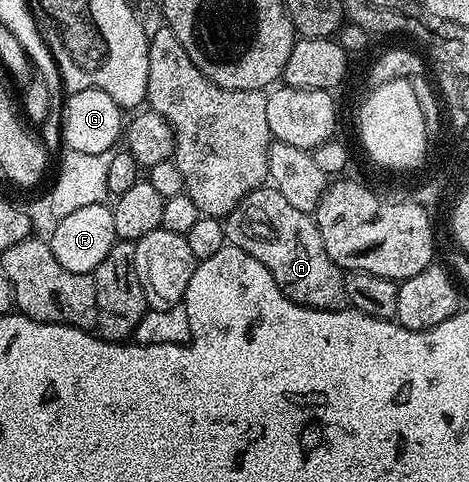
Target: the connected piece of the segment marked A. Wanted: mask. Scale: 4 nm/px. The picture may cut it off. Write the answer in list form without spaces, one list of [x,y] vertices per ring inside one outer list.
[[[264,184],[249,192],[249,196],[245,196],[245,200],[222,219],[222,223],[224,239],[249,252],[253,260],[261,260],[289,300],[314,310],[344,309],[347,302],[344,271],[325,252],[314,217],[301,212],[301,208],[293,208],[293,204],[289,204],[274,186]]]

